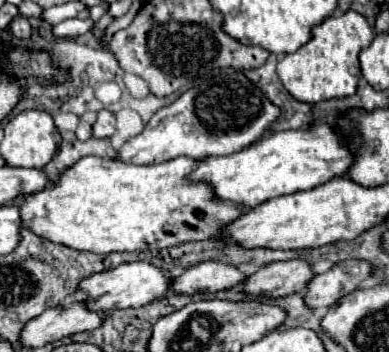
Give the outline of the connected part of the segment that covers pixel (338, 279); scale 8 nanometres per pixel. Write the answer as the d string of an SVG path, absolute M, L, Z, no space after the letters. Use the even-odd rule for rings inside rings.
M347 262L347 272L341 266L335 266L333 270L325 274L317 274L309 282L309 290L305 294L305 304L309 308L317 306L333 306L339 298L353 292L363 280L367 280L373 274L373 266L369 262ZM357 264L357 272L355 272Z

